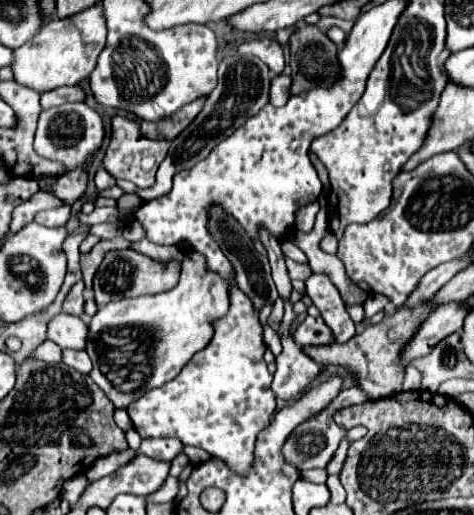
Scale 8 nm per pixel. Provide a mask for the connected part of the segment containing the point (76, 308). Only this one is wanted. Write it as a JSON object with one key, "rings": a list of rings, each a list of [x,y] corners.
{"rings":[[[79,281],[79,283],[69,291],[69,295],[67,295],[65,303],[63,303],[63,311],[65,311],[65,313],[77,315],[77,317],[83,315],[83,305],[85,305],[85,301],[83,301],[81,291],[83,291],[83,281]]]}

